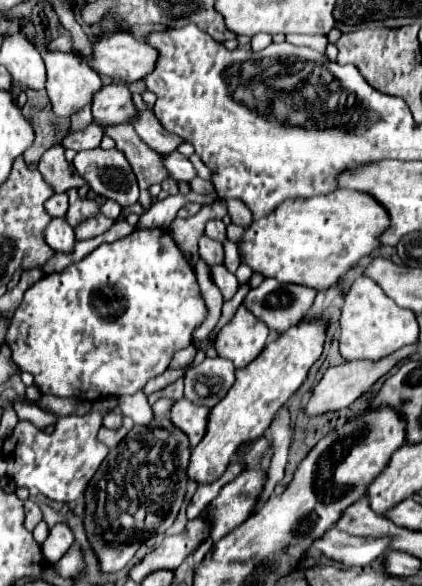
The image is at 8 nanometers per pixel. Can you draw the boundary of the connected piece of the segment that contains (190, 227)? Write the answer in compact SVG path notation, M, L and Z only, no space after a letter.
M216 199L210 205L202 205L202 209L194 217L190 217L190 219L174 219L174 223L170 225L170 233L172 233L174 241L184 251L184 255L190 261L192 267L198 261L198 239L204 235L206 223L210 219L218 219L218 217L226 217L226 215L228 215L226 201Z

